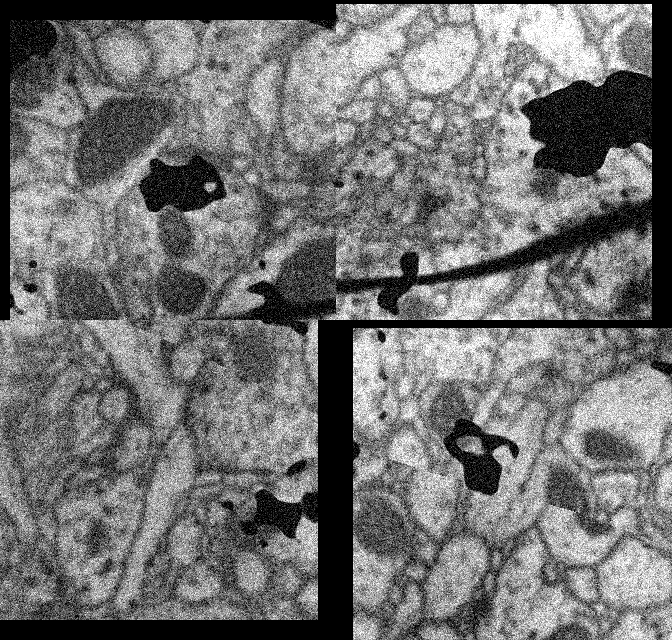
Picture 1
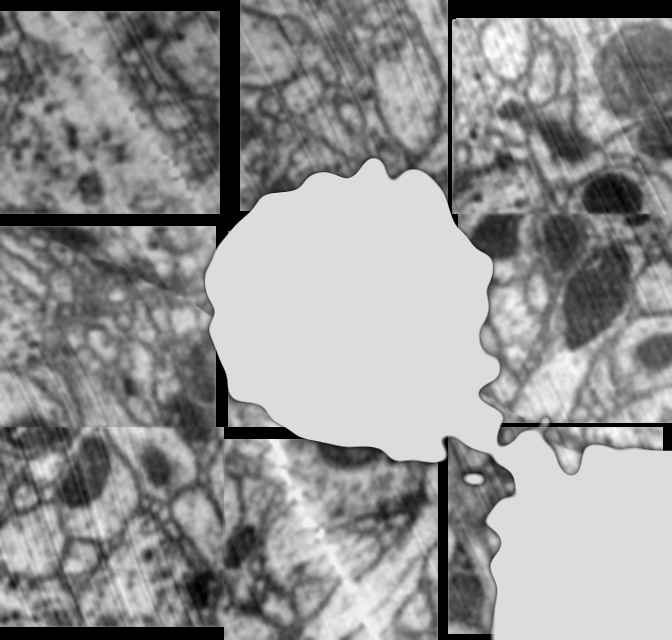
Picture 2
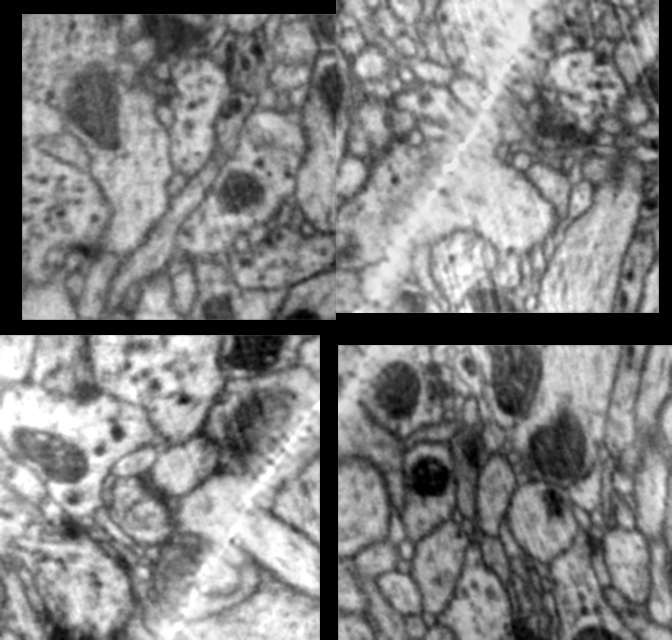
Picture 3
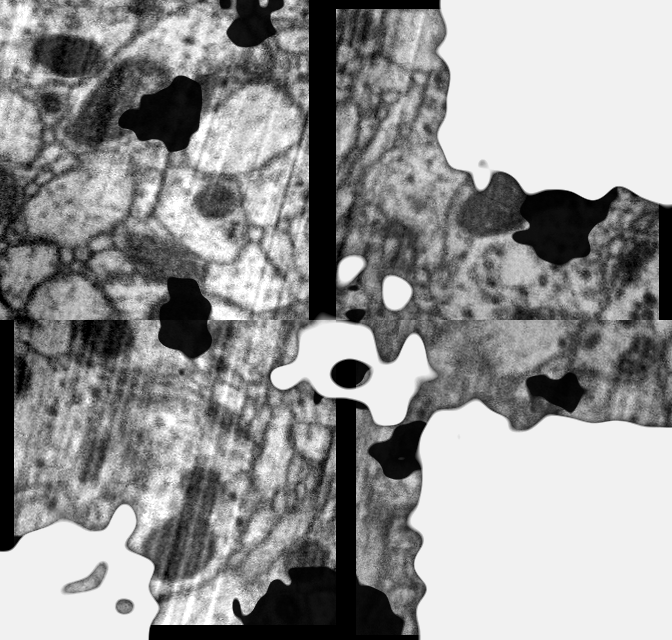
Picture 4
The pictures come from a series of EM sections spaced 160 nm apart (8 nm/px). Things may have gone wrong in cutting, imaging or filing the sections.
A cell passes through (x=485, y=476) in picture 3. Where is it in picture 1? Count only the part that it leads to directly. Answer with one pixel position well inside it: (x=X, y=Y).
(x=462, y=567)

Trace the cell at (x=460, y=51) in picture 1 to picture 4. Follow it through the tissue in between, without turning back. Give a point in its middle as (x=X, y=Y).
(x=416, y=40)

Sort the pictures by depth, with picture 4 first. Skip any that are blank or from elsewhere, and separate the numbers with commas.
4, 1, 2, 3

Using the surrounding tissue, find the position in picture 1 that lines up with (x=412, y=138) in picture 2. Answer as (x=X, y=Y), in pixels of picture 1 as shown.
(x=313, y=155)

